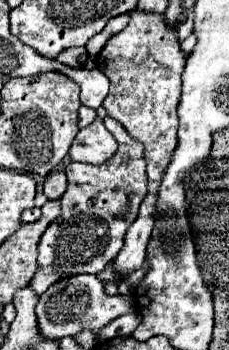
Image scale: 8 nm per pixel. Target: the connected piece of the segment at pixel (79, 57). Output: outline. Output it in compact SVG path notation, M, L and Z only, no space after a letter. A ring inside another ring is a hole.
M85 47L63 49L63 53L59 53L57 59L69 67L83 67L87 61L87 51L85 51Z

